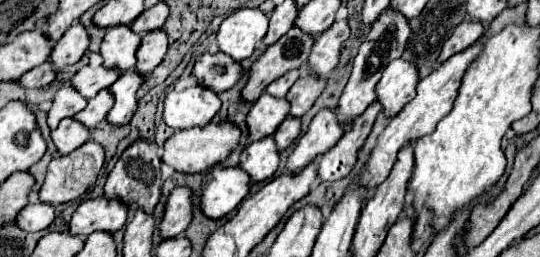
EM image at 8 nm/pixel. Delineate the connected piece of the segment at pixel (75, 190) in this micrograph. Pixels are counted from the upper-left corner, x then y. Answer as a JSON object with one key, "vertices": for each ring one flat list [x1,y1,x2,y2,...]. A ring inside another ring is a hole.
{"vertices":[[86,141,82,147,78,147,76,151,64,155,64,157,60,157,60,155,54,157,48,165,46,179,38,191,40,201,58,205,58,203,68,203,68,201,78,199,96,183,96,177,98,177,102,165,104,165,104,149,94,141]]}

